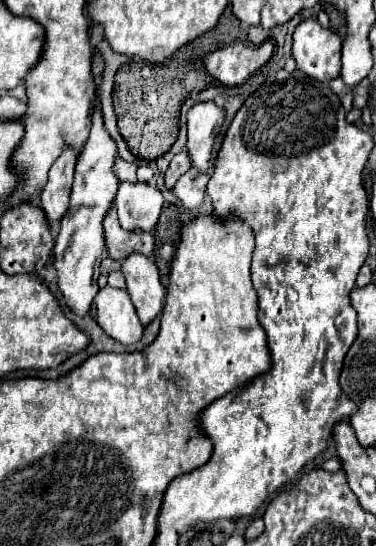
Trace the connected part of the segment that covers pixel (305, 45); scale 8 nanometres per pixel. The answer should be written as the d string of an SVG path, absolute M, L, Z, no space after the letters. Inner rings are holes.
M318 19L302 21L294 31L292 55L300 71L324 81L340 75L342 37L332 29L324 29Z

